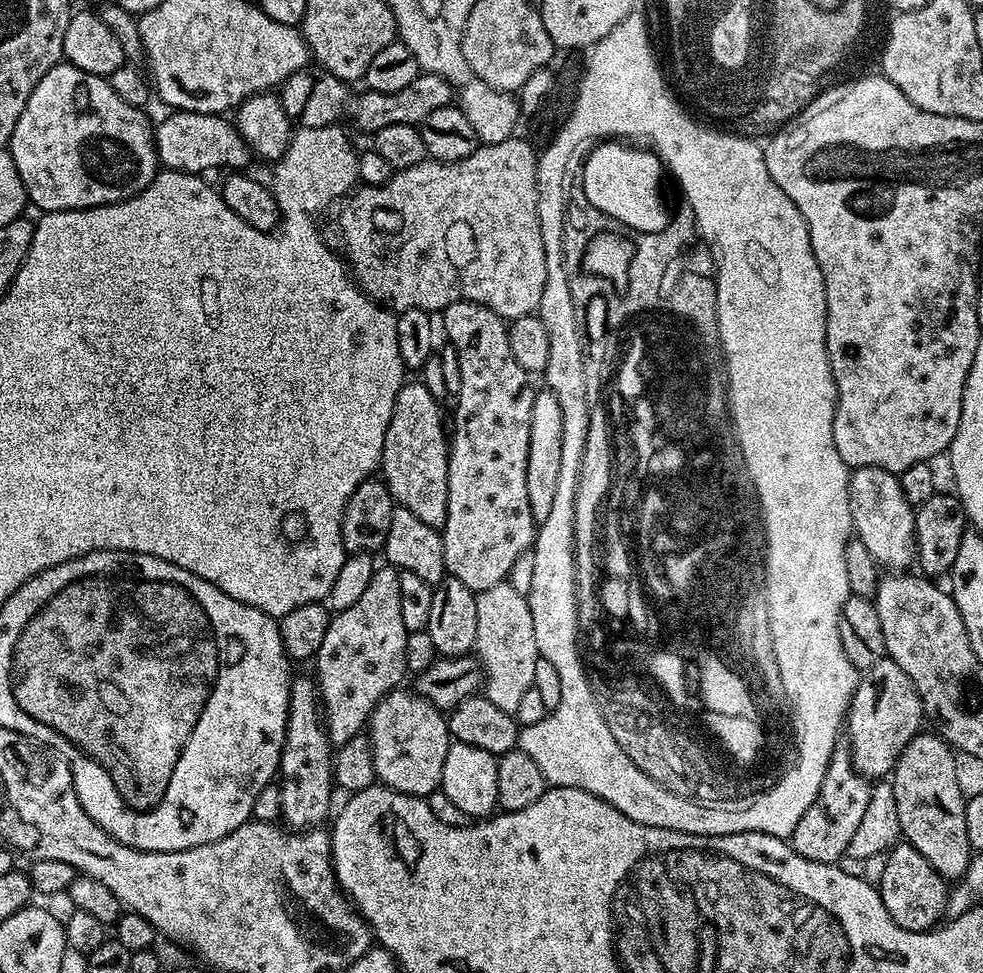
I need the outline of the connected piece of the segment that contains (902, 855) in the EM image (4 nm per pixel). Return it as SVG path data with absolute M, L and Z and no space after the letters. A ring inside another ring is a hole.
M897 843L885 855L885 870L878 883L878 891L890 918L894 918L898 926L911 932L927 932L937 927L939 916L944 912L944 903L948 900L947 886L945 877L939 876L911 844Z

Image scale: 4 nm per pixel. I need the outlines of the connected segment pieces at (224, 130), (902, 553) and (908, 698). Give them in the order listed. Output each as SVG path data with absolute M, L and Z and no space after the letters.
M173 111L160 125L154 128L154 145L157 161L173 172L208 174L211 168L244 170L254 153L242 138L235 123L223 115L202 114L201 112Z
M854 468L848 478L848 497L850 498L850 514L852 515L852 531L855 539L866 546L870 558L877 565L885 564L888 570L904 570L914 560L916 513L913 505L902 494L902 486L897 473L887 472L881 468Z
M881 658L868 667L855 685L846 713L846 744L857 773L865 778L887 777L903 749L921 731L920 716L924 715L911 678L893 660Z

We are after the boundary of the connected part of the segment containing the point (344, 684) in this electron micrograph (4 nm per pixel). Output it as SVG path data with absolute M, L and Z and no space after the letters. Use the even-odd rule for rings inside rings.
M391 566L383 567L373 571L370 586L366 586L362 598L358 598L354 606L335 613L329 619L326 638L322 638L322 646L314 657L314 679L322 705L322 723L329 741L336 746L361 735L376 703L388 692L399 689L408 672L406 638L409 632L402 622L402 600L398 594L400 572Z

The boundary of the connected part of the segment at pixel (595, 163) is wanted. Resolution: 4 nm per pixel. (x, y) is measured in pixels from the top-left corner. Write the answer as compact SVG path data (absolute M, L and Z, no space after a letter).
M608 140L598 145L587 158L582 170L582 186L587 200L598 210L618 220L627 229L656 233L668 224L670 212L660 196L664 166L653 151L624 146Z

